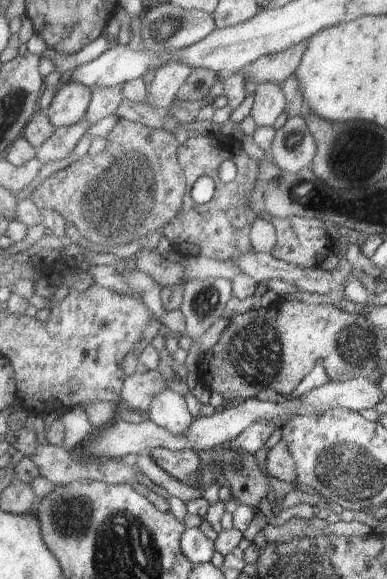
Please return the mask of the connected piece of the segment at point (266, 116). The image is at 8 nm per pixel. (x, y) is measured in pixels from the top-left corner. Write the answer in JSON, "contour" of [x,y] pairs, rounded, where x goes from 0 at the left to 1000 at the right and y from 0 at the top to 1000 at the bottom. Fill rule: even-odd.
{"contour":[[[674,143],[654,150],[656,178],[643,199],[664,218],[705,218],[711,206],[742,185],[742,174],[726,147]]]}

